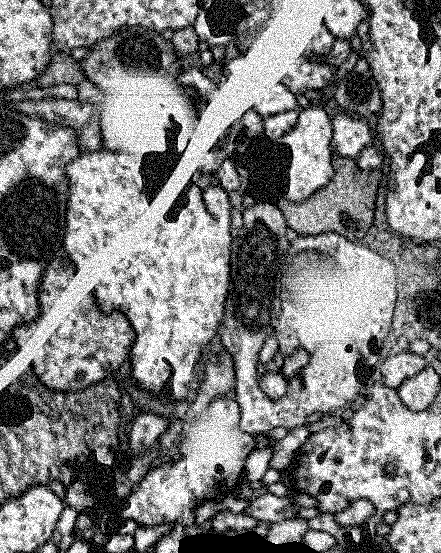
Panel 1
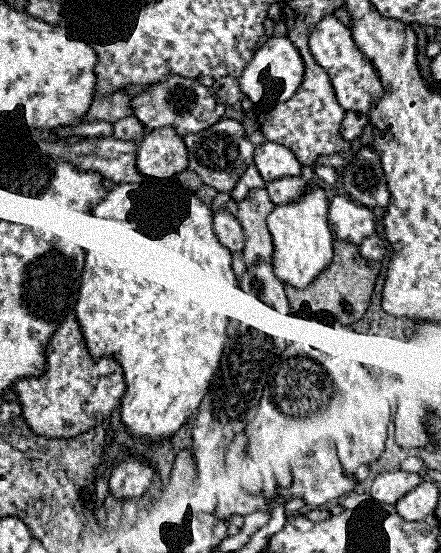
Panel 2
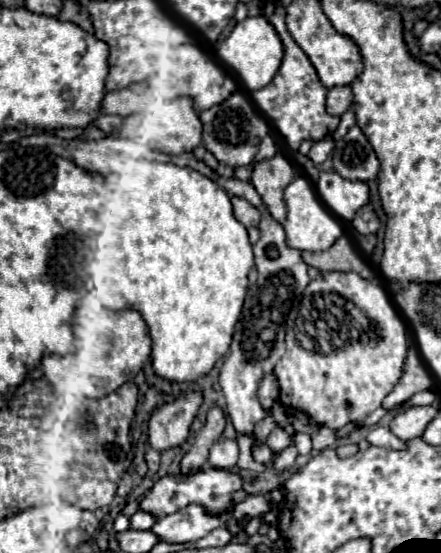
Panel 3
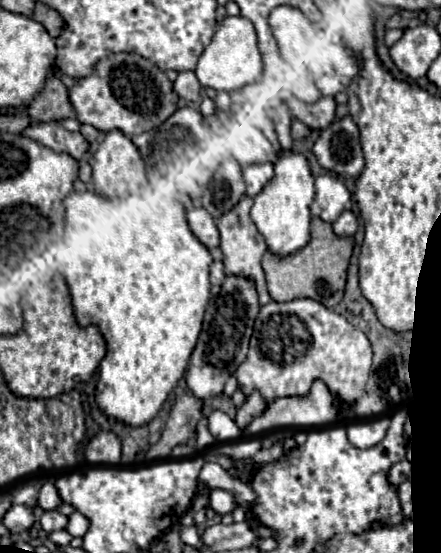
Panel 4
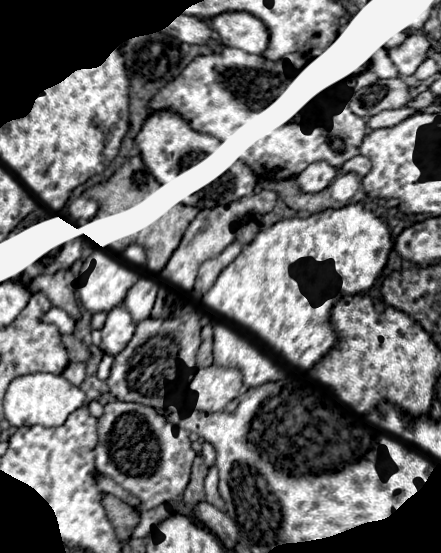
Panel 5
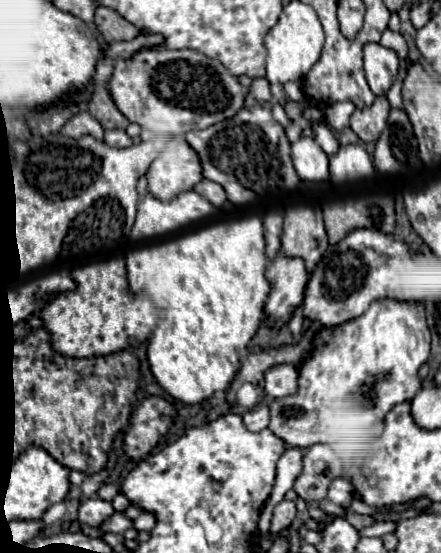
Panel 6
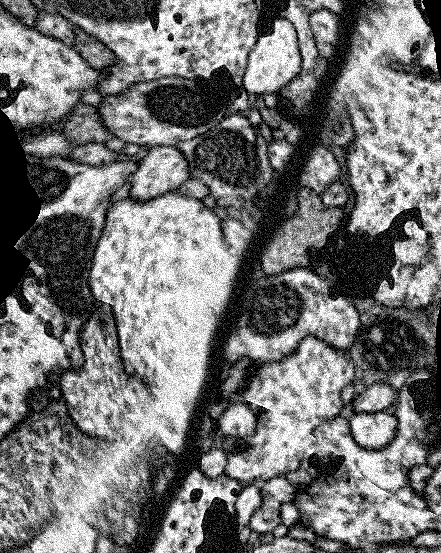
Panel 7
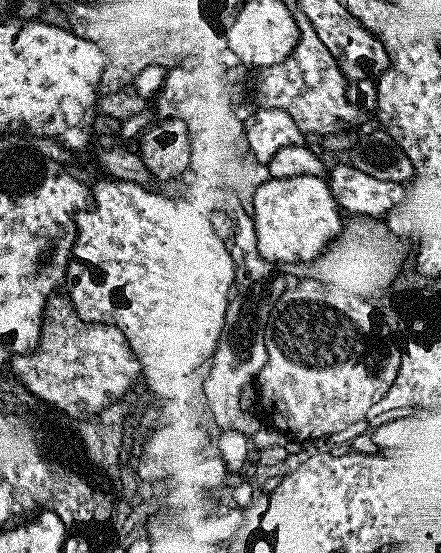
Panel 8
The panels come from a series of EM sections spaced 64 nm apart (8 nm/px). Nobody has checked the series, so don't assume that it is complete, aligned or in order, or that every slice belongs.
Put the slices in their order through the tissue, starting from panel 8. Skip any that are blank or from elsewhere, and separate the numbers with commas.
8, 3, 2, 1, 4, 7, 6, 5

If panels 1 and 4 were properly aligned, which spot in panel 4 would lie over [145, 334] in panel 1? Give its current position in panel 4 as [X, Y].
[119, 346]

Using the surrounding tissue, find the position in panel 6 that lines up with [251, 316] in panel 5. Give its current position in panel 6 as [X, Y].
[203, 242]

